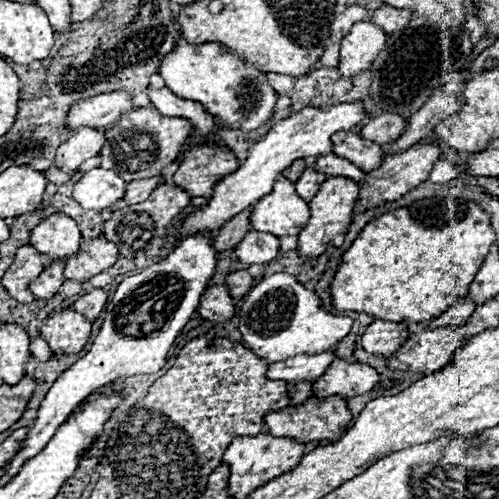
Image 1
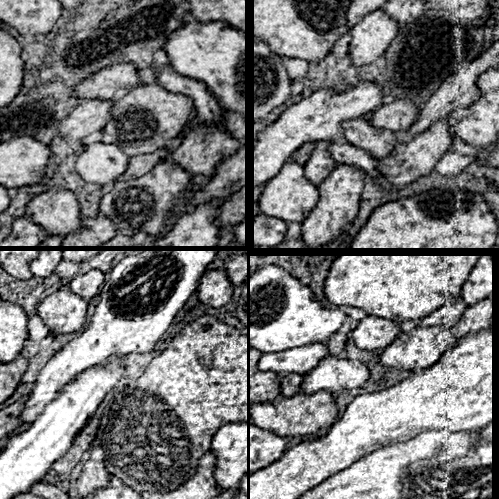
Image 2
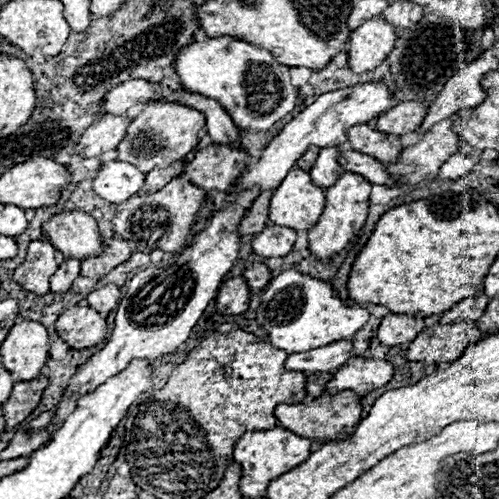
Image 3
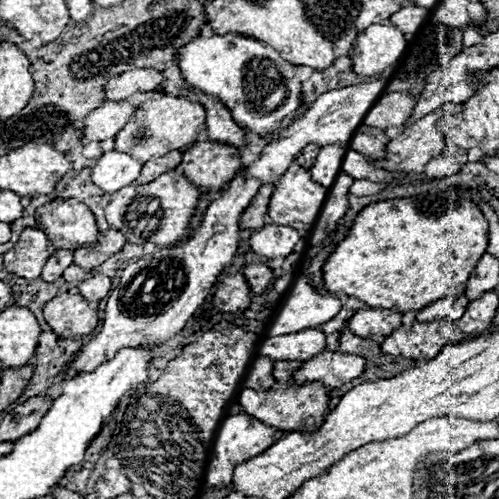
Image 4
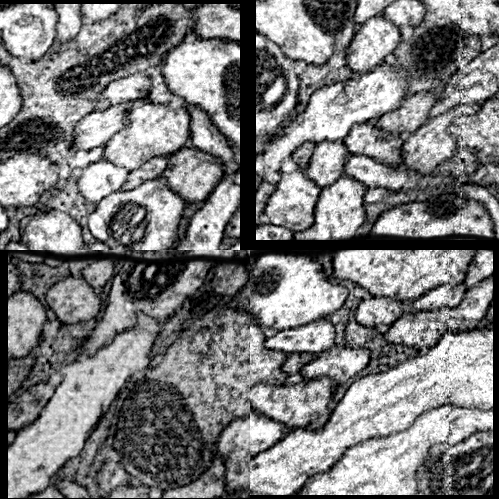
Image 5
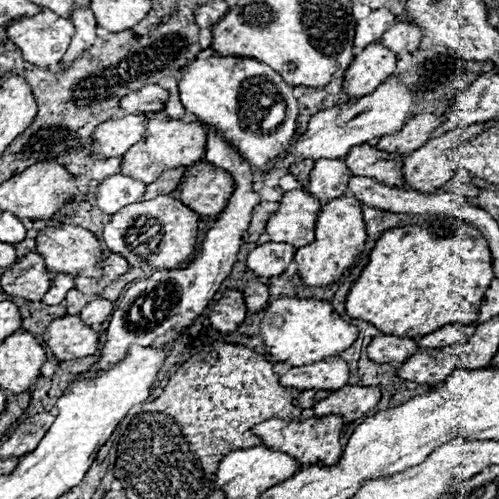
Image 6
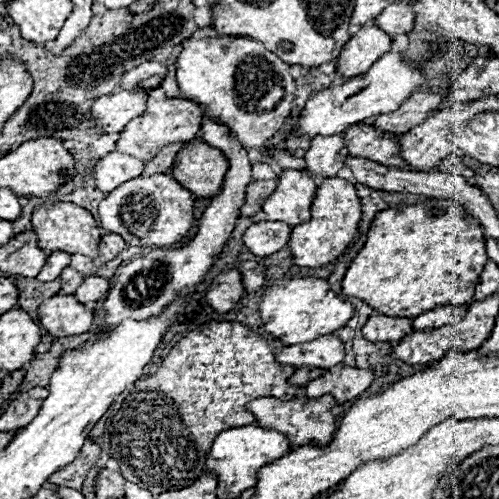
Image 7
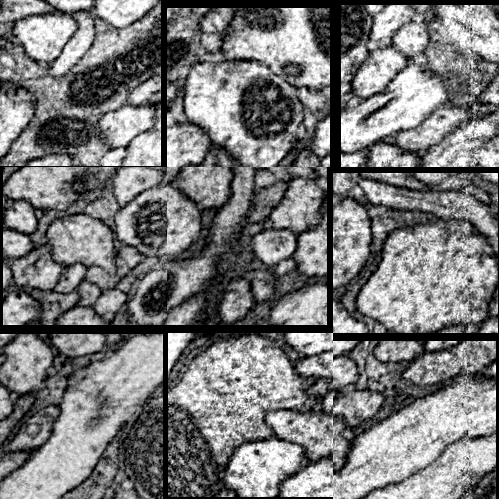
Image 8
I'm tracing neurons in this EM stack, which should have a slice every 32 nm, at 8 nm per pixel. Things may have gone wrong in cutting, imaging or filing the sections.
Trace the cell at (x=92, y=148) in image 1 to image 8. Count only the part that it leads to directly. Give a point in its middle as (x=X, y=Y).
(x=118, y=129)

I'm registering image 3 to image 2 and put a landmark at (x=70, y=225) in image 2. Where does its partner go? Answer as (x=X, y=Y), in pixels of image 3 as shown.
(x=87, y=244)

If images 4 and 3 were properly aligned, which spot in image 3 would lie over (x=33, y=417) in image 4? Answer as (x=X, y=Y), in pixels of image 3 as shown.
(x=46, y=431)

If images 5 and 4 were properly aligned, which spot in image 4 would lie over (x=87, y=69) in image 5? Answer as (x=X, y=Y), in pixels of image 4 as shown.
(x=101, y=57)

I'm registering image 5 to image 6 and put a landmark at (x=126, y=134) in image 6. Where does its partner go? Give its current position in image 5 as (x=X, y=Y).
(x=112, y=123)

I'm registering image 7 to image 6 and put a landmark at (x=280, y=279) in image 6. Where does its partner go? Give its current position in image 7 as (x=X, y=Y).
(x=275, y=257)

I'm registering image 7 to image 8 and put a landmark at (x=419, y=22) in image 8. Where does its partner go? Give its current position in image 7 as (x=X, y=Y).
(x=402, y=5)

